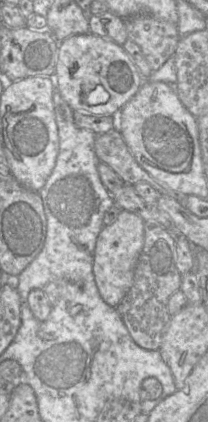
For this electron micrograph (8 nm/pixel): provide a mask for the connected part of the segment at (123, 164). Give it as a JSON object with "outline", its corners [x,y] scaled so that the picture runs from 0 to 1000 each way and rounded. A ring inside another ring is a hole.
{"outline":[[[538,306],[500,318],[466,318],[452,355],[481,384],[524,393],[601,434],[644,438],[702,431],[769,462],[813,464],[885,483],[904,462],[827,450],[731,422],[654,382],[572,308]]]}

